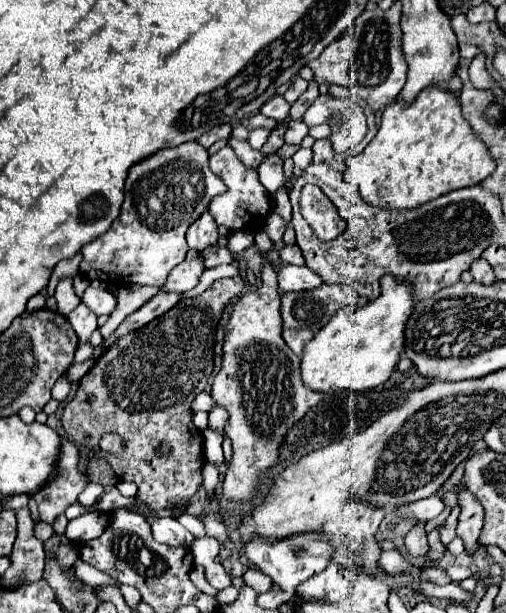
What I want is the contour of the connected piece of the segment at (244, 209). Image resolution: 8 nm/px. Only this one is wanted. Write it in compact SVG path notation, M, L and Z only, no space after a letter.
M229 145L223 147L219 153L211 155L209 163L211 163L211 171L227 185L227 191L213 197L213 201L209 203L209 213L215 217L217 225L225 225L229 231L239 231L249 225L247 221L263 223L271 211L271 201L265 195L265 187L257 179L257 171L245 167Z

